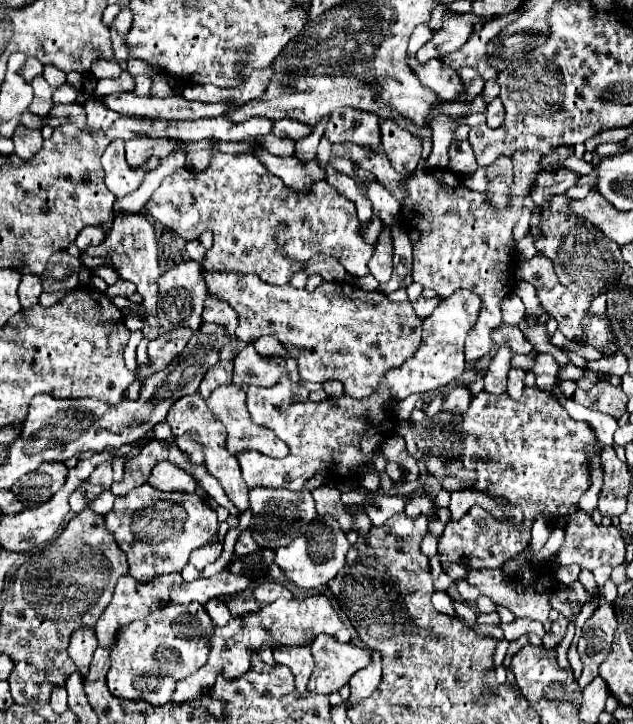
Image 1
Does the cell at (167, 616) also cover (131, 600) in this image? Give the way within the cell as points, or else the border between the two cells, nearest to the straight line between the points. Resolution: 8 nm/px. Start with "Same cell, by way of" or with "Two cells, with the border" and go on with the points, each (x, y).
Two cells, with the border (109, 650), (115, 645), (115, 638), (121, 626), (145, 619), (150, 613), (161, 609), (161, 607), (166, 607), (171, 602)

